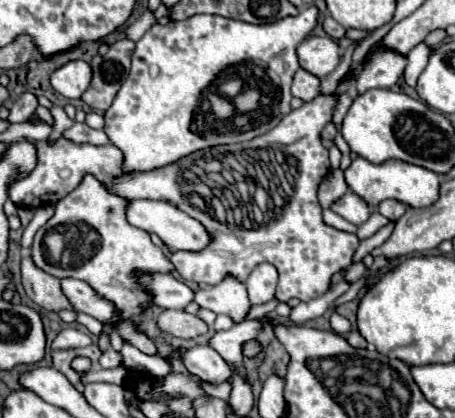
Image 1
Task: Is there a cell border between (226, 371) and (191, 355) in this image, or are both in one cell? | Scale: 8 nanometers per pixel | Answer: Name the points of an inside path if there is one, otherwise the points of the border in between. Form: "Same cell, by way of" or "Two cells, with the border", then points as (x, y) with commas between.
Same cell, by way of (220, 371)

